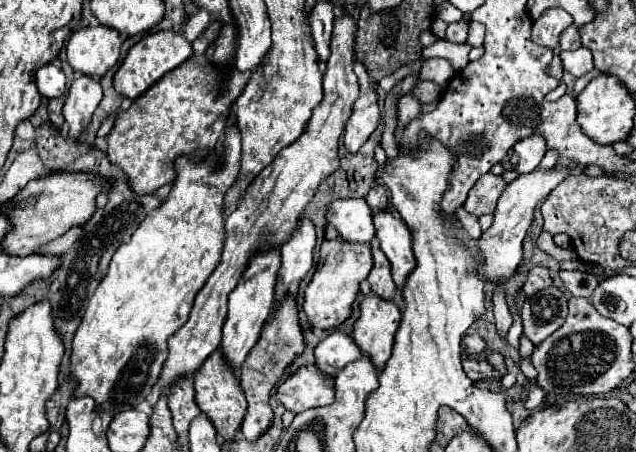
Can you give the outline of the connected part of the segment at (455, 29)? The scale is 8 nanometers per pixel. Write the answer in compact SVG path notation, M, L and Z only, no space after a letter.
M450 23L446 31L446 41L450 43L466 43L468 25L466 23Z

